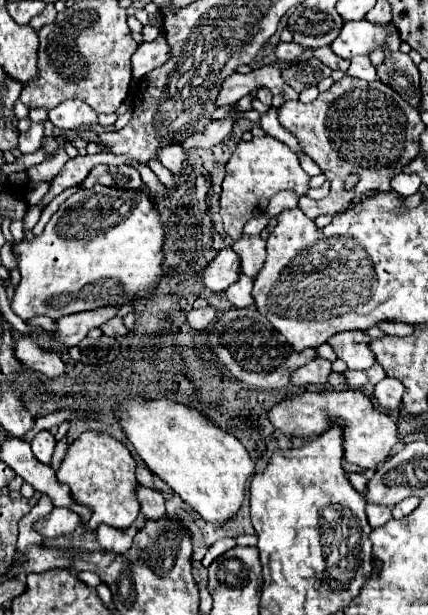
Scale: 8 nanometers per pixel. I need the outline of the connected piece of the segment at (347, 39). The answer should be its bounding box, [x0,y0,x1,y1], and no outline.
[331,20,395,58]

